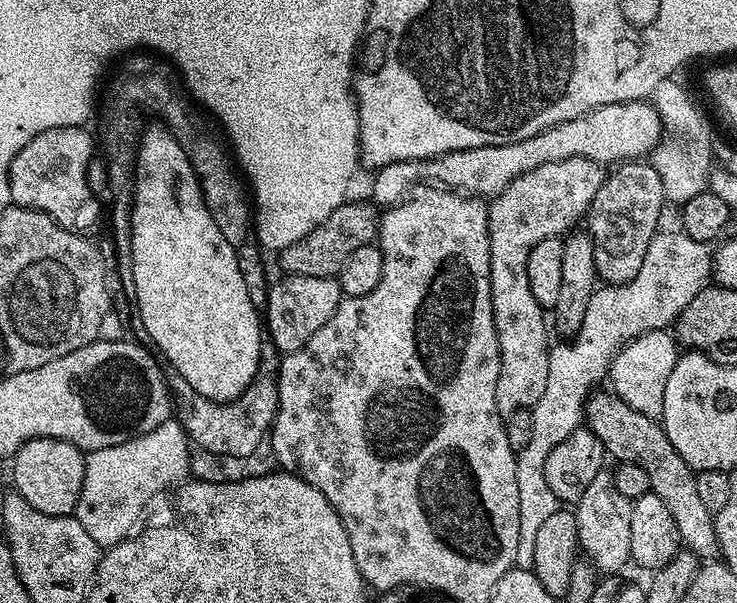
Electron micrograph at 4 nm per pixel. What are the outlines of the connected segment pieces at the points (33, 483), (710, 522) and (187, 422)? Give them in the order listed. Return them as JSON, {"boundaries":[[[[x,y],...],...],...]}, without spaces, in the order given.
{"boundaries":[[[[34,438],[26,442],[11,457],[12,480],[16,483],[15,491],[34,510],[51,516],[70,516],[75,513],[76,503],[84,481],[84,462],[86,456],[70,442],[58,438]]],[[[593,391],[589,395],[588,403],[584,405],[584,416],[587,427],[601,440],[605,453],[611,459],[613,456],[613,461],[642,466],[642,470],[646,470],[650,477],[651,492],[658,494],[658,498],[662,498],[662,502],[670,509],[674,526],[678,526],[681,545],[697,558],[715,557],[718,545],[713,513],[706,510],[698,494],[696,473],[682,458],[682,454],[670,446],[670,438],[666,438],[663,423],[646,414],[638,414],[638,410],[626,406],[626,402],[622,402],[611,391],[600,391]]],[[[169,371],[166,379],[168,391],[174,405],[175,419],[179,420],[184,433],[195,447],[219,456],[255,455],[260,443],[269,439],[272,423],[276,421],[276,410],[280,406],[280,389],[275,375],[257,375],[256,379],[237,400],[219,404],[217,400],[206,398],[182,378],[182,374]]]]}

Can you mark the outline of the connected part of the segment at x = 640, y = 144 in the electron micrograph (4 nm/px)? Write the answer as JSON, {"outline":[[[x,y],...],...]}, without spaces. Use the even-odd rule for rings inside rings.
{"outline":[[[631,100],[625,104],[607,104],[579,116],[556,124],[545,132],[534,134],[522,142],[502,146],[478,146],[457,152],[448,152],[434,160],[403,160],[387,164],[375,173],[372,196],[383,206],[400,203],[407,197],[413,186],[419,185],[420,168],[429,185],[443,186],[461,194],[471,194],[477,198],[495,198],[510,182],[514,182],[524,172],[533,172],[546,162],[558,162],[566,158],[581,156],[593,160],[601,166],[616,166],[621,162],[636,162],[647,157],[652,149],[661,143],[662,125],[660,115],[651,103]]]}

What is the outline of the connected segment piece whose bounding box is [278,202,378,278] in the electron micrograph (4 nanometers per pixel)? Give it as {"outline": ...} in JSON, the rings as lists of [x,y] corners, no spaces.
{"outline":[[[346,202],[315,228],[306,240],[294,242],[283,252],[279,253],[278,260],[285,269],[285,273],[294,276],[313,276],[326,278],[327,276],[339,277],[340,271],[346,266],[360,246],[373,243],[378,236],[378,216],[372,213],[364,204]]]}

